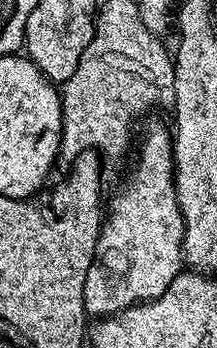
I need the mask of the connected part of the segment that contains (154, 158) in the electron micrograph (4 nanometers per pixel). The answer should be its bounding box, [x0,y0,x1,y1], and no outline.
[83,123,184,316]

